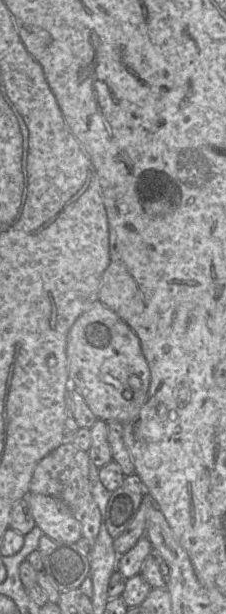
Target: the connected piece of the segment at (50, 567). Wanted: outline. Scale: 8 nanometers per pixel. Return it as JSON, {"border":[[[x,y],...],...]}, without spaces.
{"border":[[[42,535],[38,543],[43,572],[59,592],[79,589],[90,574],[90,557],[76,543],[62,543]]]}

